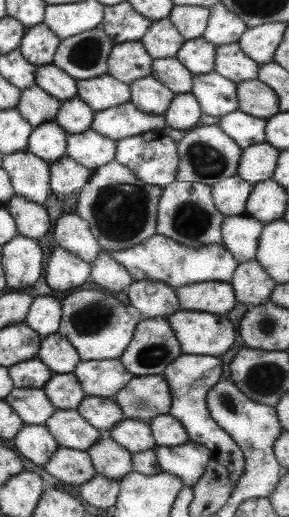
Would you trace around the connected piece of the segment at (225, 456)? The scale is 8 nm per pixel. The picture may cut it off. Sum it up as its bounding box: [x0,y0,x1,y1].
[161,354,243,488]

